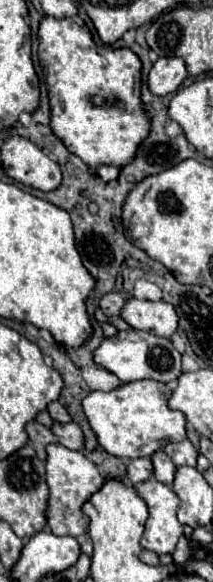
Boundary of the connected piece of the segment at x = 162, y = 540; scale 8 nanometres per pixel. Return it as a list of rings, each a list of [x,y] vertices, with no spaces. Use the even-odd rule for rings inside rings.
[[[147,479],[135,489],[149,507],[141,545],[157,555],[173,553],[179,537],[183,535],[183,525],[177,521],[179,497],[157,479]]]

